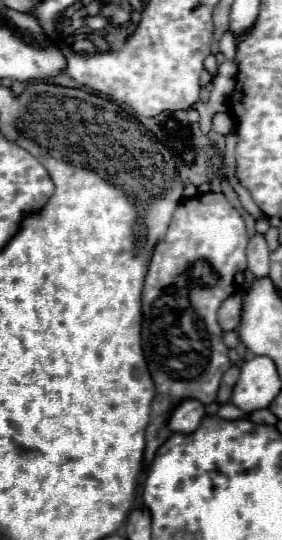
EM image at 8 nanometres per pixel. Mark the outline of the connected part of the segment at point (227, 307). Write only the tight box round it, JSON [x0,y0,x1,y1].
[219,293,241,331]

